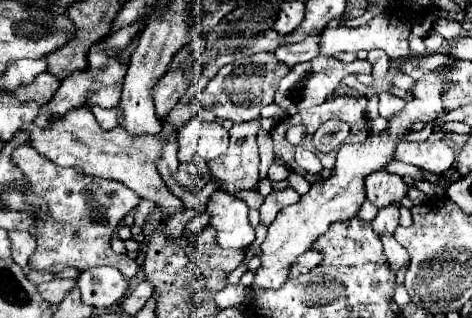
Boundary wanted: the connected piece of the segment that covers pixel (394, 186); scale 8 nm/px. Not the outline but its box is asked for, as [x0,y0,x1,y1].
[366,172,408,208]

